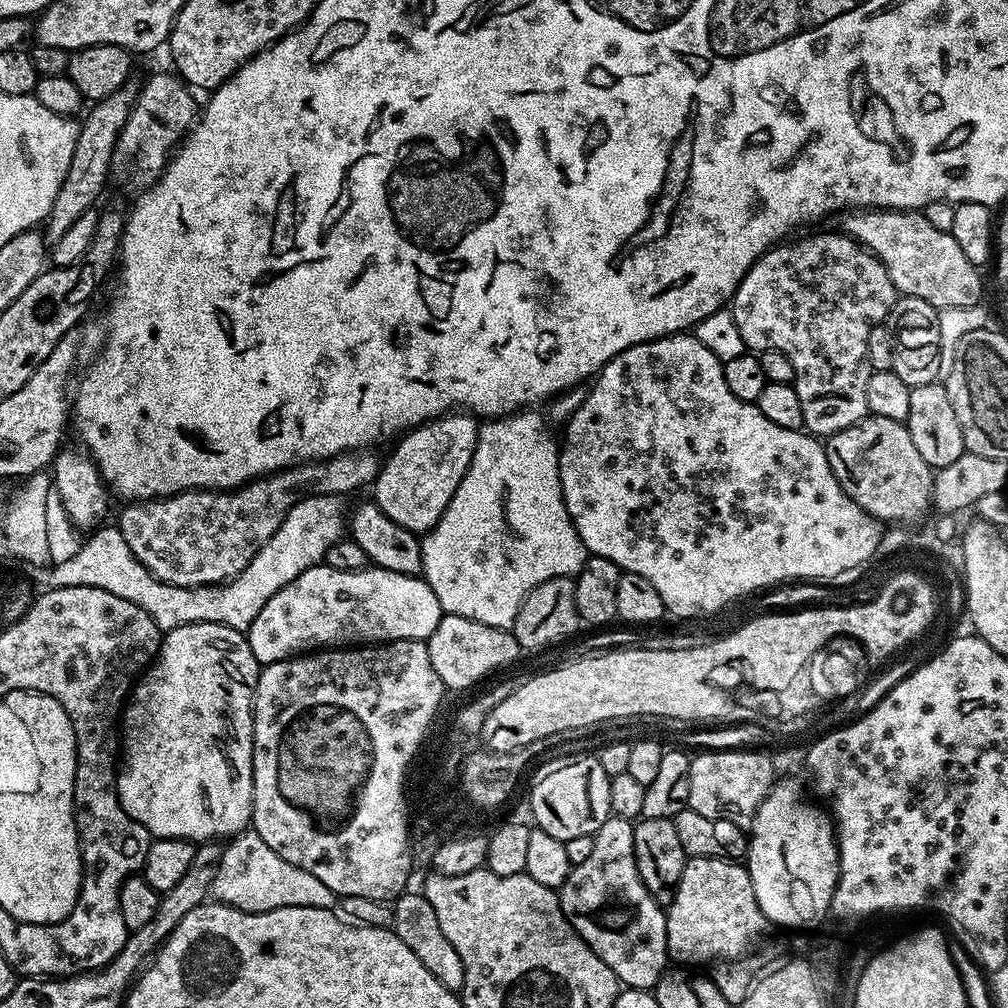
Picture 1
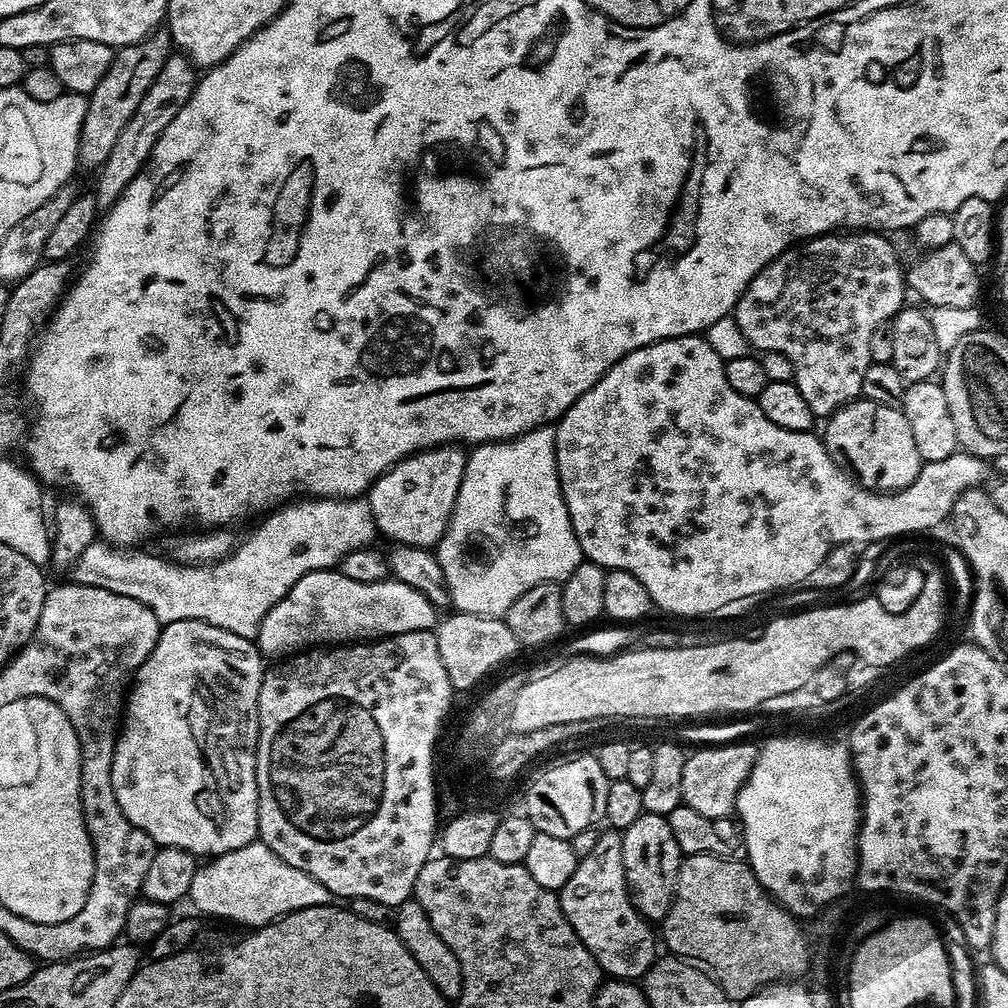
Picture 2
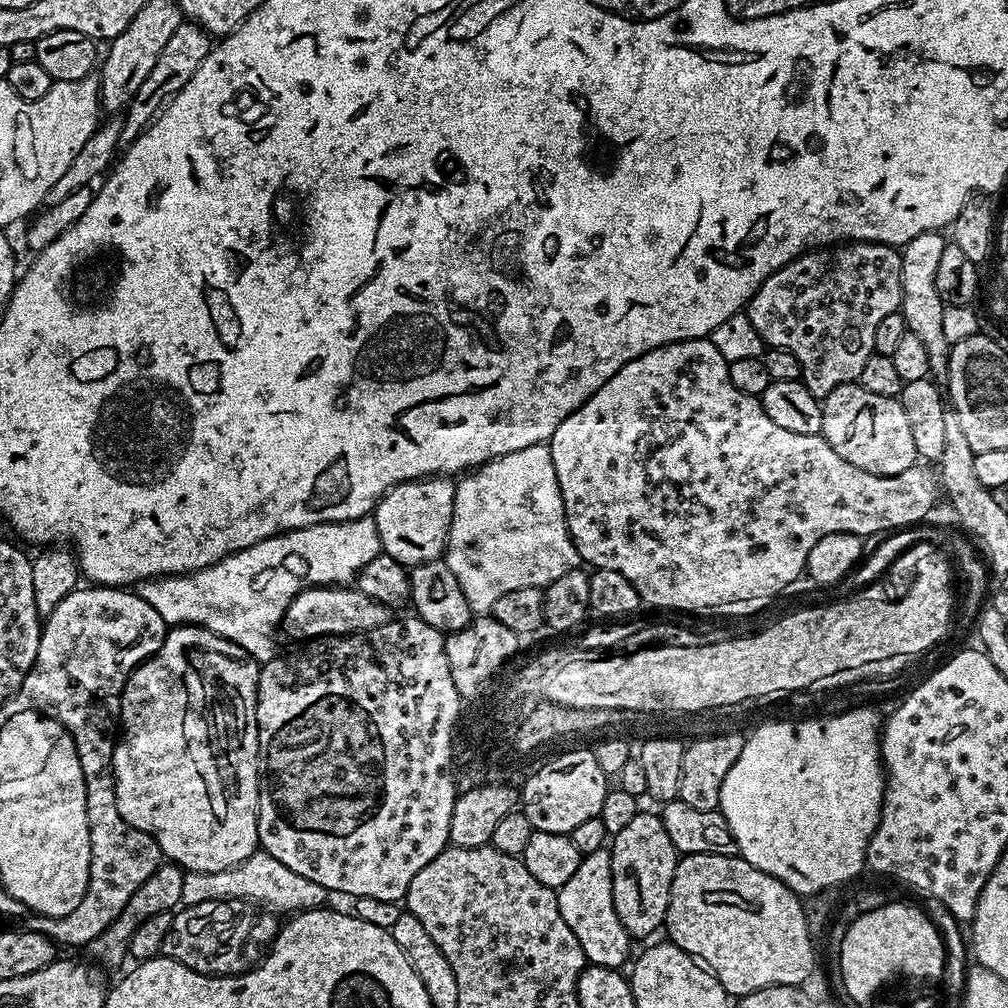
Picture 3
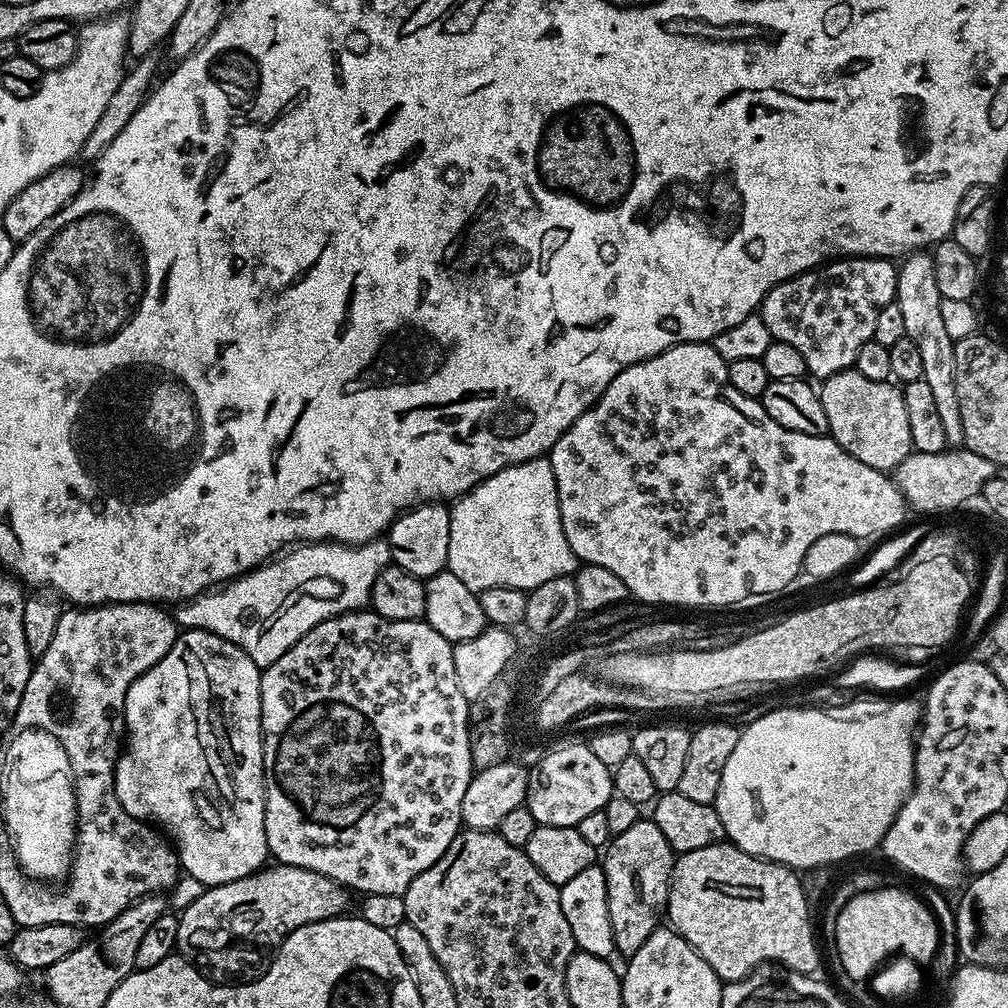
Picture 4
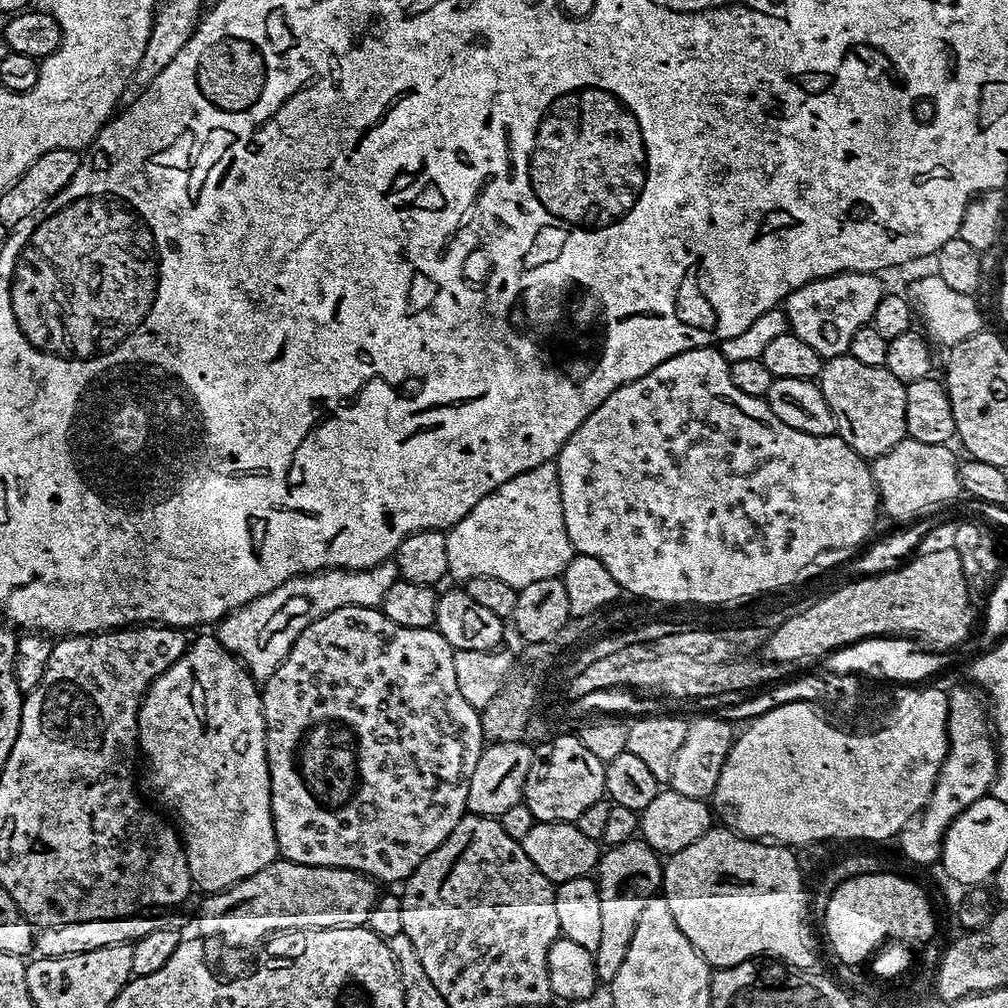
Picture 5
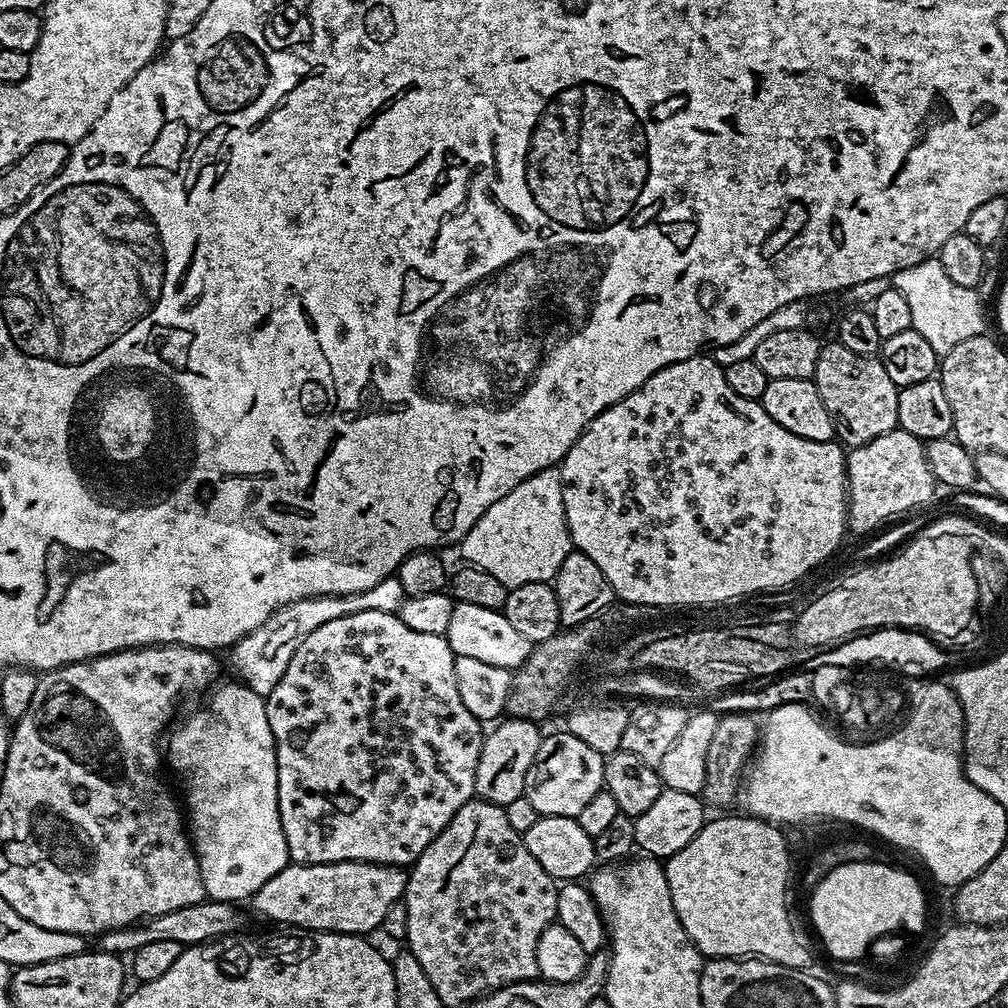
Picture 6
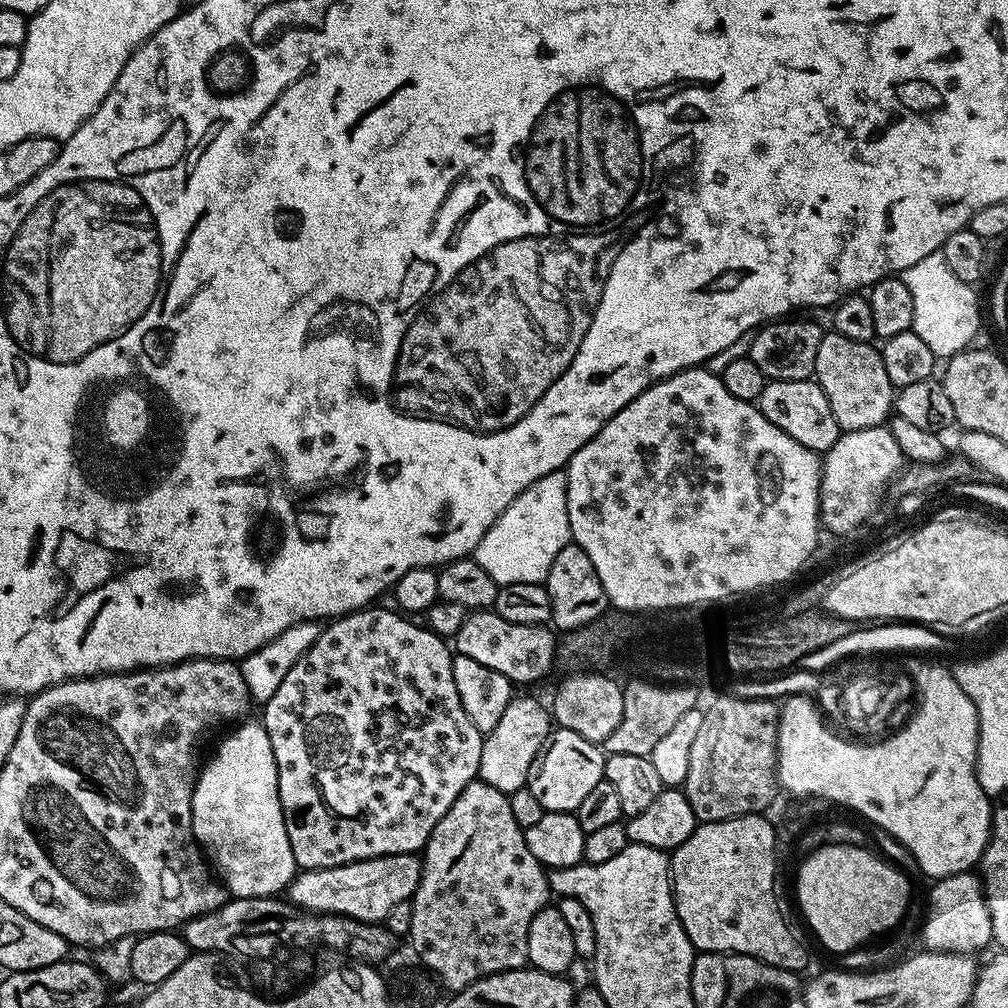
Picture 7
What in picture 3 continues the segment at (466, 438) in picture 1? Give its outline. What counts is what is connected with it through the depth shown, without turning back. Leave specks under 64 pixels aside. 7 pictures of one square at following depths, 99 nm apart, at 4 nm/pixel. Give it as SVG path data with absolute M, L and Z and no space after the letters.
M425 476L422 480L408 480L404 484L394 486L376 504L374 513L382 551L406 566L415 566L441 559L448 547L455 493L456 484L447 476Z

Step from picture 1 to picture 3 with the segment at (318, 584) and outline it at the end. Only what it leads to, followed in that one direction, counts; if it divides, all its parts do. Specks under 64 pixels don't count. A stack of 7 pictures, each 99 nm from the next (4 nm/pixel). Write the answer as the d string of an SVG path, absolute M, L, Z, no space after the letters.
M355 586L306 588L294 597L284 615L282 632L296 642L307 642L317 636L349 636L352 632L374 630L390 619L390 609L366 598Z

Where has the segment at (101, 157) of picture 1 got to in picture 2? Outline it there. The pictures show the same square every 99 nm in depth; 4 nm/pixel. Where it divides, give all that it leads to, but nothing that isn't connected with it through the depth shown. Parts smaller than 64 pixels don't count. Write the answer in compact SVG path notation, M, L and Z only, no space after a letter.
M157 30L139 44L127 44L113 55L110 70L106 70L106 78L102 78L102 82L98 82L98 86L94 86L94 90L87 95L86 118L82 122L78 146L78 164L81 169L99 170L103 166L118 134L126 128L127 122L138 110L138 104L150 90L173 48L172 37L167 31Z

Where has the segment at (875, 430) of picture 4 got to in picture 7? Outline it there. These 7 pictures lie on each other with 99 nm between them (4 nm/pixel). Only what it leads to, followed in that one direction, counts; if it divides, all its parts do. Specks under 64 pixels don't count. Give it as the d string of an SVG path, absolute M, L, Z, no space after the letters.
M825 331L818 346L814 379L826 394L838 426L845 432L881 427L893 415L894 389L875 343L854 342L854 338Z

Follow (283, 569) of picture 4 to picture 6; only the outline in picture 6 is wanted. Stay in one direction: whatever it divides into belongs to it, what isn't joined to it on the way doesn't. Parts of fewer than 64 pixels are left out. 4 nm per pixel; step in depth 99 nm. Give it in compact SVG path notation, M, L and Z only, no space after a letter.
M393 574L378 582L378 586L358 594L311 596L309 600L290 602L276 612L272 612L270 618L266 618L266 622L258 626L258 630L246 634L238 643L232 645L230 655L232 655L232 664L240 675L237 677L247 688L254 690L254 694L266 698L274 690L274 686L278 686L278 678L286 674L286 666L290 666L290 658L294 658L306 634L314 634L318 626L323 626L326 622L334 622L334 618L342 618L346 614L358 614L362 610L399 613L404 598L400 577Z

